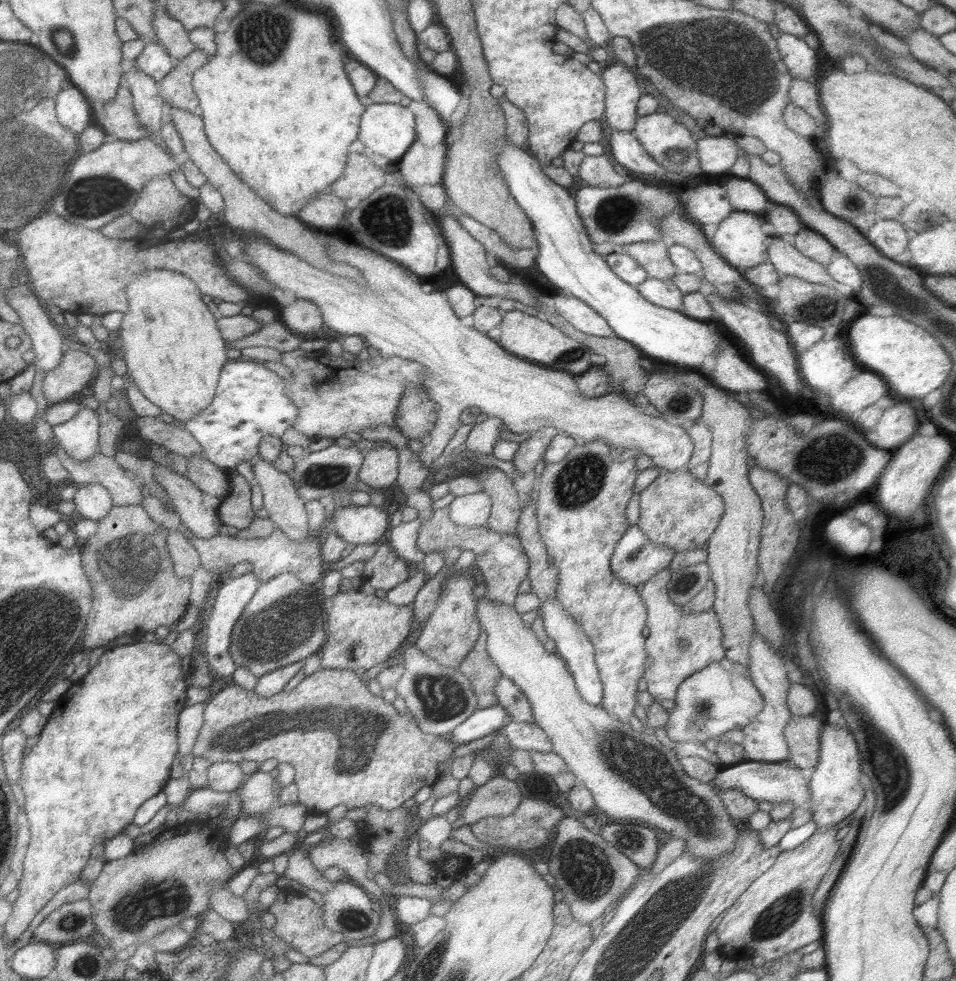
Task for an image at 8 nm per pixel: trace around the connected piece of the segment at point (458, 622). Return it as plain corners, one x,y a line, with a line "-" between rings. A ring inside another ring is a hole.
451,574
445,582
443,582
443,590
439,596
439,604
433,610
431,618
427,620
427,624
413,632
413,606
397,606
391,604
389,600
377,598
377,596
365,596
359,590
351,590
351,592
337,592
331,598
323,598
321,606
327,612
327,638
323,642
323,658
321,658
321,670
353,670
353,672
365,672
373,666
377,666
379,662
387,662
393,654
401,652
401,648
407,642
413,642
425,656
437,660
437,664
445,666
445,668
459,668
459,664
465,660
465,656
473,650
481,630
479,630
479,620
475,616
477,612
477,598
471,594
475,582
479,582
479,578
475,580
473,574

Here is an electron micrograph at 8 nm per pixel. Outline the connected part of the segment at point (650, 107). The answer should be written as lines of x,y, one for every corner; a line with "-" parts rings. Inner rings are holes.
645,94
639,98
637,102
637,122
631,130
631,134
641,142
643,150
655,160
659,162
667,172
679,172
679,174
693,174
693,176
701,176
701,168
699,168
699,158
697,158
697,140
693,136
693,132
689,128
685,128
683,124
675,122
673,116
667,116
665,112
661,112
661,102
655,100
653,96

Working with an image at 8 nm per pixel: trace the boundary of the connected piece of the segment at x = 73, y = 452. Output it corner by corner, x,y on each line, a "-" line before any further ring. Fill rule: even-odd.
81,408
71,420
53,428
53,442
61,444
65,452
83,462
99,454
99,420
95,410

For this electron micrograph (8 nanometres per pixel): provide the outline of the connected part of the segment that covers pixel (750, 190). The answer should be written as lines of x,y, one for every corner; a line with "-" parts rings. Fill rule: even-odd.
731,178
723,186
727,190
727,200
733,212
769,212
773,202
765,196
765,192
747,178

